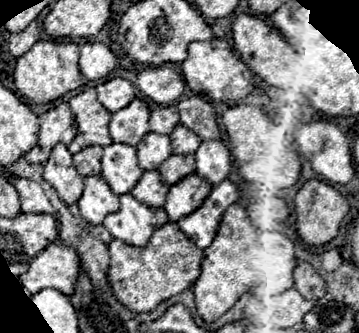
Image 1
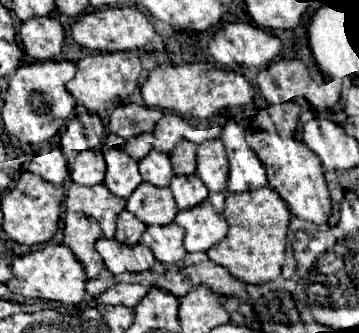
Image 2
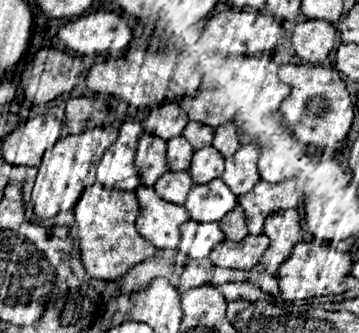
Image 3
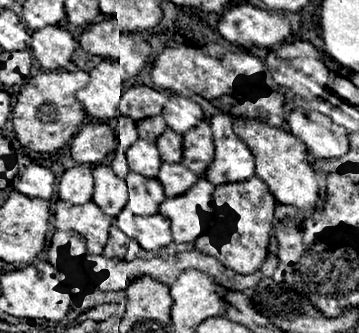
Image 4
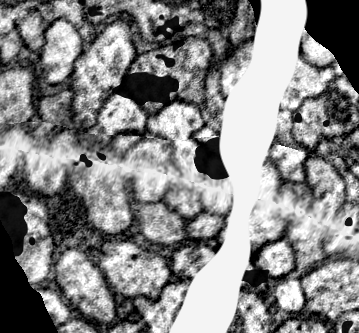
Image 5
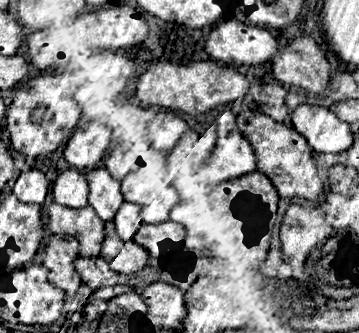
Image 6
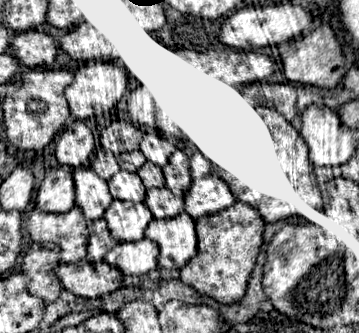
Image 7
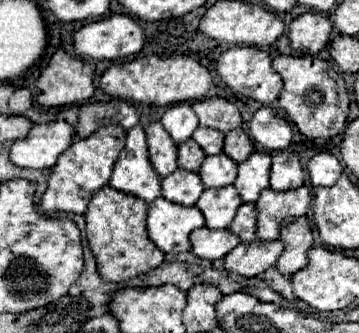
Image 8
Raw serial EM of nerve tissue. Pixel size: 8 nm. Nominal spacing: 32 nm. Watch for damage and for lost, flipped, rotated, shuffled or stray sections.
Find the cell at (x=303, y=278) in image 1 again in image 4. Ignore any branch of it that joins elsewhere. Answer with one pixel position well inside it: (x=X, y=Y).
(x=354, y=118)

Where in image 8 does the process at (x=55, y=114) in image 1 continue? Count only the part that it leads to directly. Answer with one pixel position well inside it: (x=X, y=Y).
(x=296, y=235)

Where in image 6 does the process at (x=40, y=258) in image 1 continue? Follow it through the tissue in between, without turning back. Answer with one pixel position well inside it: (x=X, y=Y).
(x=214, y=306)

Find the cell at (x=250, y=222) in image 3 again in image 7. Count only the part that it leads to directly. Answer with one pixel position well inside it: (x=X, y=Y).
(x=67, y=230)

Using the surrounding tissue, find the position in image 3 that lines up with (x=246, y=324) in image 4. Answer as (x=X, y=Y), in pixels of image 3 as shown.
(x=104, y=331)

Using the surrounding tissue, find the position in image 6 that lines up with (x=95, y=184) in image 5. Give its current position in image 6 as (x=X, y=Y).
(x=193, y=84)

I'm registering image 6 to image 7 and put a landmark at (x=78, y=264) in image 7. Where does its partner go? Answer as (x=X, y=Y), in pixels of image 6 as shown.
(x=93, y=260)

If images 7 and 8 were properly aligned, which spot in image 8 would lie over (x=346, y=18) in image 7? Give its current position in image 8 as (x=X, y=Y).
(x=36, y=45)

